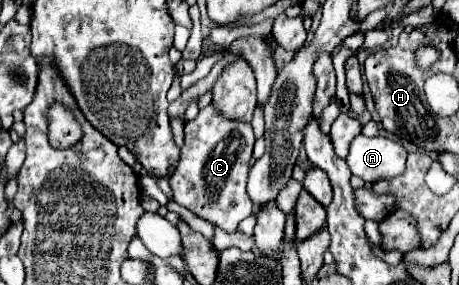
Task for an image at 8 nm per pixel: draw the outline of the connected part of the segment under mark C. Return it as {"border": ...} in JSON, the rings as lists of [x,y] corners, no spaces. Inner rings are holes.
{"border":[[[210,104],[198,112],[194,120],[184,124],[184,146],[176,172],[170,176],[174,202],[186,206],[196,216],[214,226],[234,232],[238,224],[254,212],[254,204],[246,194],[248,162],[252,158],[254,132],[246,122],[230,120]]]}

